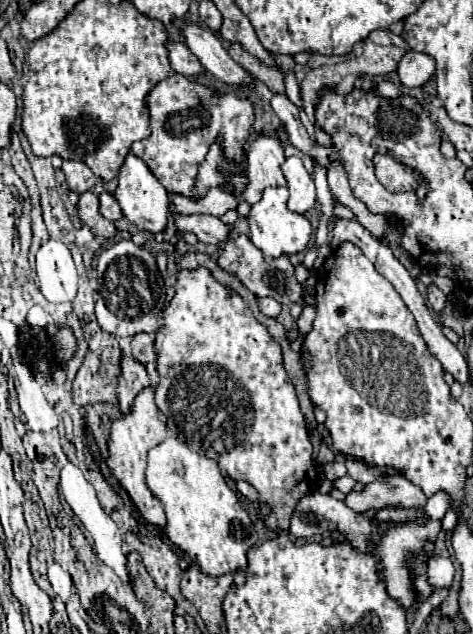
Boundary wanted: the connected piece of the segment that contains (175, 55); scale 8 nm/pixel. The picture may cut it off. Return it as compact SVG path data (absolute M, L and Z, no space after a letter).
M168 41L166 49L168 49L170 65L172 65L172 69L176 73L186 75L186 77L196 77L196 75L202 73L200 61L190 53L190 49L184 43L180 43L180 41Z

